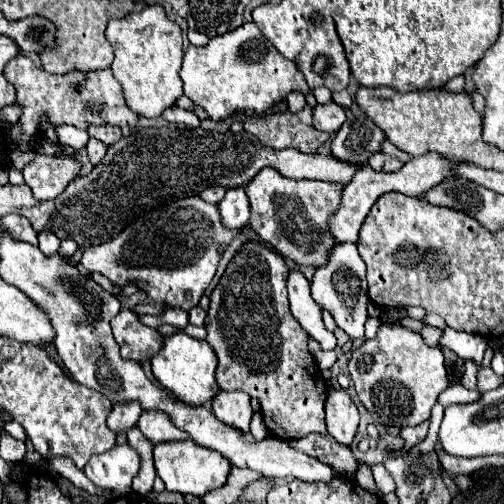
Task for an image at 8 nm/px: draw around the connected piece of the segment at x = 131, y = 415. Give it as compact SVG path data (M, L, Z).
M114 404L110 416L108 416L108 428L112 432L126 432L130 430L138 418L140 418L142 410L138 404Z

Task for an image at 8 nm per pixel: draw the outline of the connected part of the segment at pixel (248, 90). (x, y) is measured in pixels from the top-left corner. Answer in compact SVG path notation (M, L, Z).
M254 22L242 24L240 28L236 28L232 32L216 36L206 46L190 44L184 54L184 64L182 64L180 76L184 82L184 94L188 98L192 98L196 104L200 104L202 108L206 108L206 112L210 114L210 120L224 120L234 112L262 114L268 108L272 108L276 102L282 102L288 96L288 92L292 92L292 90L306 92L308 90L308 84L306 84L304 76L300 76L296 64L286 60L274 48L274 44L258 30L258 26Z

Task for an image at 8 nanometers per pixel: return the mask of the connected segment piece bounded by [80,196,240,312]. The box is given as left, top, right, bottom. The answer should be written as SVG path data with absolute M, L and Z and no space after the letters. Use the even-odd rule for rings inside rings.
M188 196L148 212L110 242L86 246L80 264L90 272L106 276L114 286L136 284L154 302L188 312L202 298L212 282L222 252L238 234L240 230L232 232L220 224L218 204L206 202L200 196Z

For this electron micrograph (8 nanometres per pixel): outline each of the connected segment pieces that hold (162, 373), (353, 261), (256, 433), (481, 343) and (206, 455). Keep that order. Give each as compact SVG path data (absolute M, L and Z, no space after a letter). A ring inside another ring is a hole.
M174 332L172 336L164 336L164 344L160 352L150 358L154 378L168 390L176 394L176 398L188 404L206 404L218 392L216 386L216 356L208 342L196 340L186 332Z
M336 242L336 248L328 252L328 264L316 268L310 282L312 298L324 308L330 310L336 324L352 338L364 338L364 322L368 318L368 286L366 286L366 264L362 262L356 244Z
M252 400L252 410L254 410L254 414L252 414L252 424L250 424L250 434L254 436L254 438L266 438L266 426L264 426L264 422L262 422L262 414L260 414L260 404L256 402L256 400Z
M444 328L442 336L438 340L438 346L450 348L462 360L472 360L472 362L476 362L476 366L480 366L484 350L486 350L486 340L476 334L466 334L466 332L456 332L456 330Z
M192 440L156 444L154 464L156 464L158 476L164 480L168 490L180 492L180 494L192 494L192 496L204 496L206 492L212 492L224 486L232 468L232 462L226 456L220 456L220 452L212 452L208 448L202 448Z

